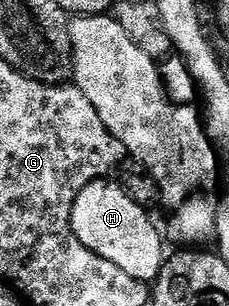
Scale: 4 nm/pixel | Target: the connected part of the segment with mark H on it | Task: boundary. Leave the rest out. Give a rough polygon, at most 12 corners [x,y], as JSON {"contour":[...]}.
{"contour":[[96,179],[69,226],[91,253],[152,284],[167,258],[148,213]]}

